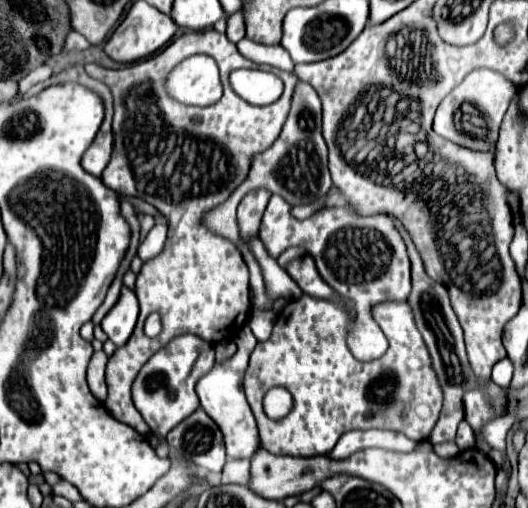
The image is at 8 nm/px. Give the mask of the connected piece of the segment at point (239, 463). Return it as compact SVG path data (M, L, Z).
M228 460L222 470L222 484L248 484L250 460Z

